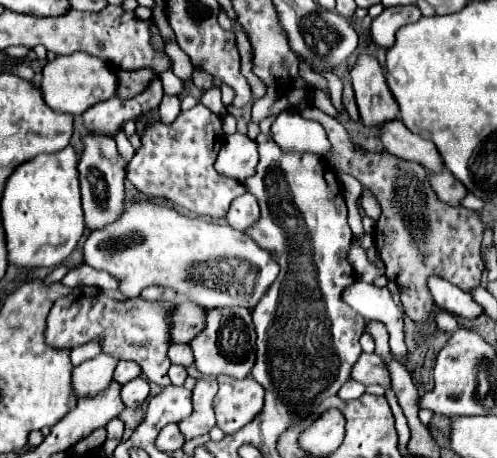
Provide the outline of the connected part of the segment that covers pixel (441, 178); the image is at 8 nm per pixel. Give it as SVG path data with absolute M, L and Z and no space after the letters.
M444 170L440 174L430 174L428 180L430 180L432 190L436 192L438 200L442 200L450 206L458 206L460 200L466 196L464 184L460 184L460 180L456 180L448 170Z

